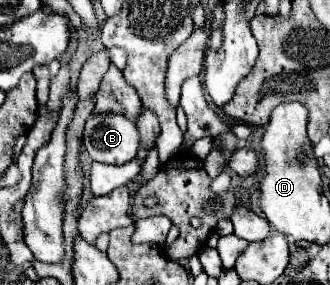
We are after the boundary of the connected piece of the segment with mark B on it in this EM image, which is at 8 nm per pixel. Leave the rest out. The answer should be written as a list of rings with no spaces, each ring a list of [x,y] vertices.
[[[116,114],[90,116],[84,130],[84,148],[92,160],[104,164],[126,164],[138,154],[138,128]]]

